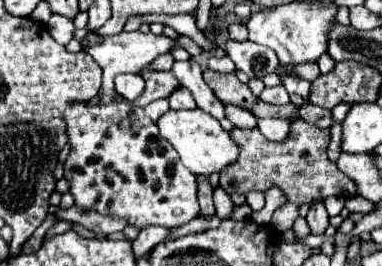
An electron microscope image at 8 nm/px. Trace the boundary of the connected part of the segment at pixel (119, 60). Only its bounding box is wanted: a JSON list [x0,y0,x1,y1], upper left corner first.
[82,31,178,103]

